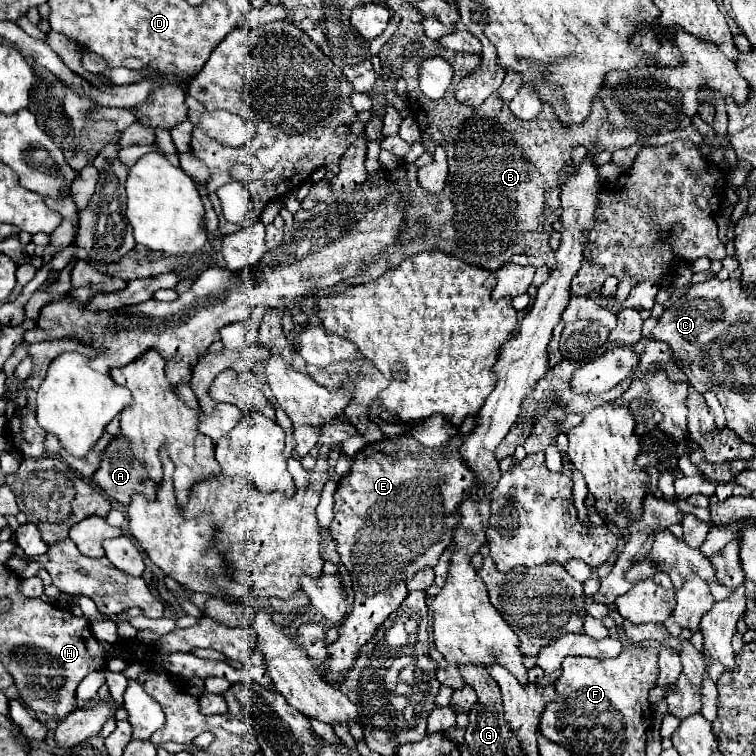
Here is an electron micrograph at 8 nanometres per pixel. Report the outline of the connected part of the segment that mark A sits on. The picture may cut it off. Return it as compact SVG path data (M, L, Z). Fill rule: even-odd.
M123 436L113 440L109 444L109 448L105 450L105 458L103 458L99 470L93 474L93 482L107 494L107 498L117 500L123 506L129 506L133 494L143 494L147 500L155 500L155 490L153 490L155 484L149 482L149 476L147 476L143 464L139 460L135 460L135 456L129 448L129 442Z

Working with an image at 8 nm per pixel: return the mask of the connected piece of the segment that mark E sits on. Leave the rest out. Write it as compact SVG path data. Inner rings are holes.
M411 436L383 438L381 442L363 448L355 456L351 472L339 482L333 506L335 518L329 530L331 538L337 544L337 554L349 570L355 592L355 604L353 612L345 618L345 626L341 626L339 630L339 640L327 648L329 666L325 666L321 676L329 684L339 684L345 680L347 672L353 668L357 656L361 654L361 648L373 640L377 628L407 598L405 582L413 578L413 574L417 574L419 570L435 566L443 550L451 544L451 534L457 526L459 516L457 506L465 498L469 498L469 492L473 488L473 474L465 466L465 462L461 462L461 442L461 436L453 436L443 448L425 448Z

